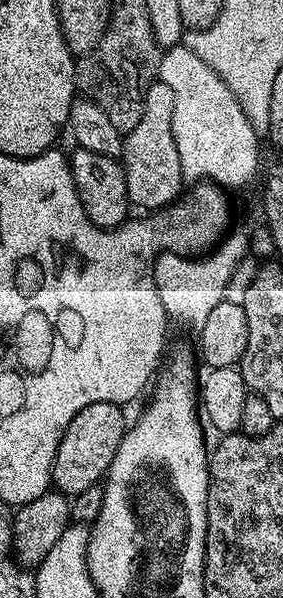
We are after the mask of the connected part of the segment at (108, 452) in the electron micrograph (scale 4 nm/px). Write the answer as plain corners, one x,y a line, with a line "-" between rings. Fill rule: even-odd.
98,401
94,405
86,405
86,409
82,409
82,413
78,413
70,425
66,425
66,433
62,433
62,441
52,466
52,487
55,490
75,497
78,493
97,486
107,476
114,461
114,453
118,453
118,445
122,445
126,430
124,411
121,404

